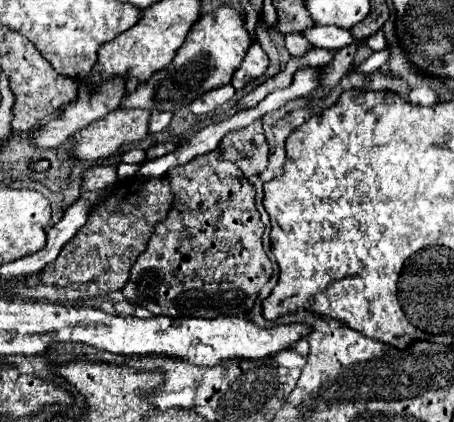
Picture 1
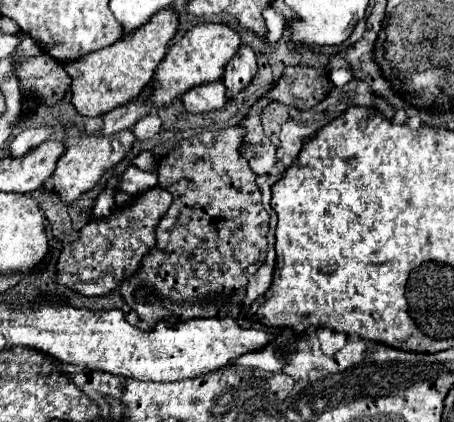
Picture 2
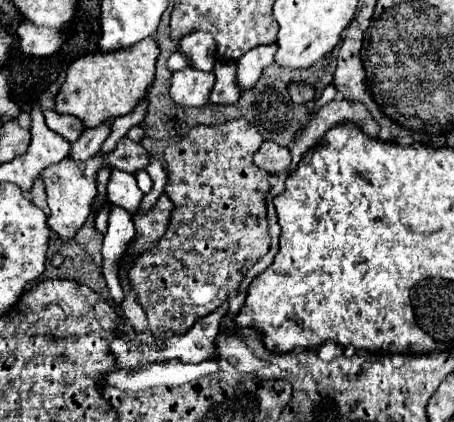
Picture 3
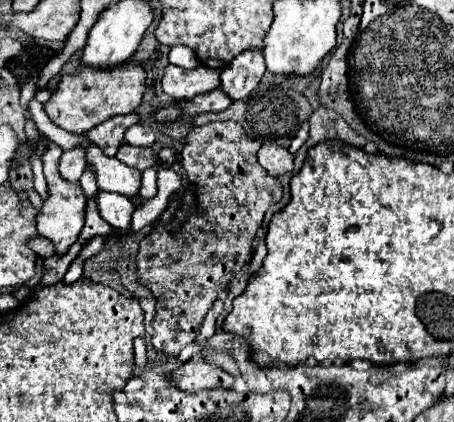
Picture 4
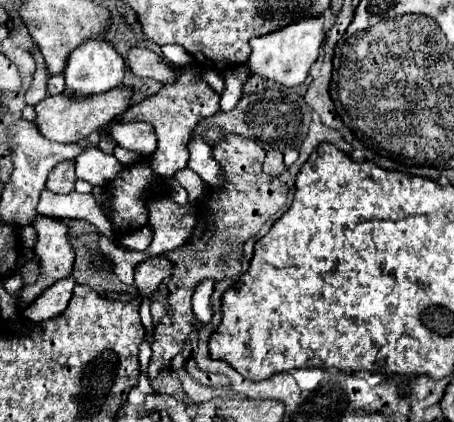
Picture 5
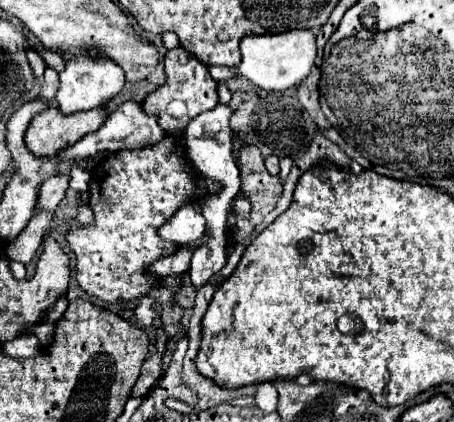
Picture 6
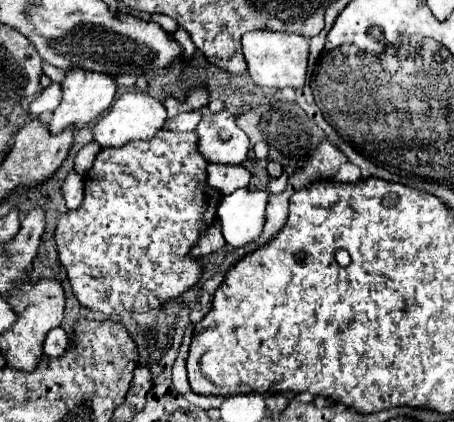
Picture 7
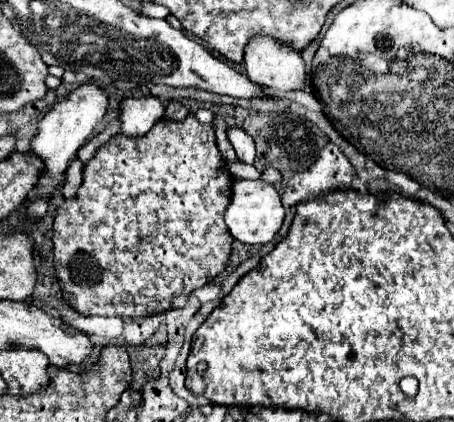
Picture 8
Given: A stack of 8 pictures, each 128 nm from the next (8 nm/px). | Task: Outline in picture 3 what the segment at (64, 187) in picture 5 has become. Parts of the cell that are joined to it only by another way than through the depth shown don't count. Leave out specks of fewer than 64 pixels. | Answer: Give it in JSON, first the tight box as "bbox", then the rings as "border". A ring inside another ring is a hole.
{"bbox":[68,124,110,162],"border":[[[100,124],[96,128],[84,130],[82,136],[72,144],[72,148],[70,148],[72,154],[68,154],[68,156],[72,156],[72,160],[76,160],[76,162],[84,162],[84,160],[92,158],[100,150],[100,146],[108,138],[108,134],[110,134],[108,124]]]}

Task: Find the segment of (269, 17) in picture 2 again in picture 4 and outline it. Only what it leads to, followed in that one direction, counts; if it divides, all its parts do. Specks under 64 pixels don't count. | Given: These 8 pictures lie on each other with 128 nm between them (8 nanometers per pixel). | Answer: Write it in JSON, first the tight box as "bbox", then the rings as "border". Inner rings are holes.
{"bbox":[220,50,266,100],"border":[[[260,50],[242,52],[240,56],[236,56],[236,60],[232,60],[232,64],[228,64],[228,68],[222,70],[220,88],[230,100],[240,100],[258,86],[264,72],[266,68]]]}

